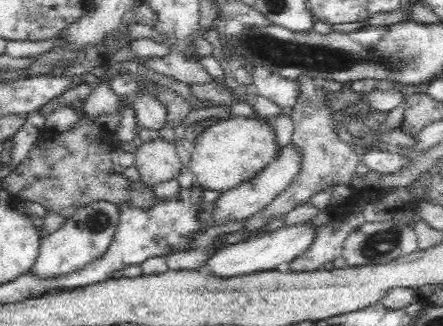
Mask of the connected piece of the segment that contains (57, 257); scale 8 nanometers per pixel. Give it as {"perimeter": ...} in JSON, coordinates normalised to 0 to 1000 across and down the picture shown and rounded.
{"perimeter":[[[233,613],[178,638],[131,709],[95,724],[84,794],[65,834],[93,856],[131,853],[192,819],[242,770],[257,730],[269,666],[269,638]]]}

